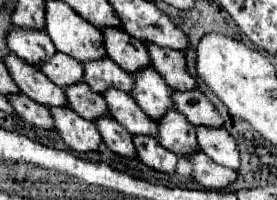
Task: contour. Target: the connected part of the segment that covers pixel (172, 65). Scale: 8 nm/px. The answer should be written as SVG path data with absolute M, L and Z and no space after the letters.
M148 45L148 53L152 55L152 67L172 89L196 89L196 81L186 71L186 59L182 51Z

